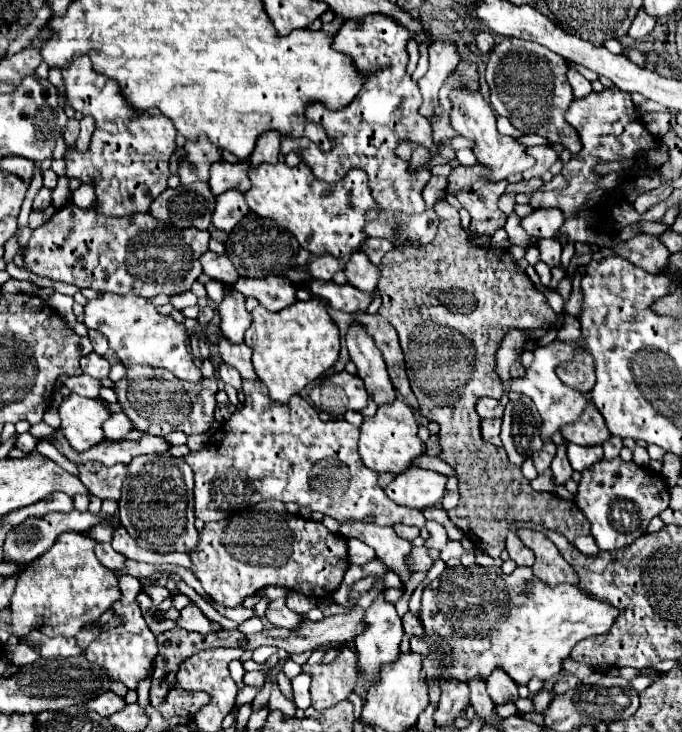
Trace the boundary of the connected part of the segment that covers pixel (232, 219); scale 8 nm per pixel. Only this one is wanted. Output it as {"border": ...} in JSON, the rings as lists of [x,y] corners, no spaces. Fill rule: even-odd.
{"border":[[[228,190],[216,198],[216,210],[212,214],[212,224],[218,230],[230,232],[246,214],[248,214],[248,204],[244,200],[244,194],[238,190]]]}

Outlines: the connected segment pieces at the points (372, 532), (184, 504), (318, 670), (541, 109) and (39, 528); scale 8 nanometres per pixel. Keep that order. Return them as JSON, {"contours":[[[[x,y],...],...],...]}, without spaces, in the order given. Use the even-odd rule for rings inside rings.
{"contours":[[[[350,522],[340,526],[340,534],[346,538],[360,538],[370,548],[376,550],[376,556],[386,562],[386,566],[398,574],[402,584],[406,584],[412,576],[412,570],[406,562],[406,556],[412,552],[412,544],[400,536],[392,528],[382,528],[368,522]]],[[[168,452],[144,454],[130,462],[128,482],[124,482],[124,490],[122,490],[122,498],[118,506],[120,506],[120,522],[126,528],[126,532],[136,540],[138,548],[146,550],[146,544],[154,552],[166,550],[166,548],[176,550],[178,544],[182,552],[196,548],[198,532],[194,528],[192,488],[194,488],[194,474],[190,466],[182,458],[174,458]],[[140,520],[156,520],[156,522],[140,522]],[[150,528],[156,528],[154,534],[160,534],[160,536],[150,538],[152,534]]],[[[342,648],[330,664],[304,664],[302,672],[312,678],[312,708],[326,710],[346,700],[356,688],[356,654]]],[[[504,38],[498,42],[488,58],[486,66],[486,82],[490,86],[490,104],[496,112],[510,112],[510,124],[518,128],[522,134],[540,134],[552,144],[560,144],[570,154],[580,152],[580,138],[576,130],[564,120],[564,112],[568,110],[570,102],[574,100],[572,88],[566,82],[566,62],[558,54],[552,54],[548,48],[536,44],[536,42],[524,42],[520,38]]],[[[72,510],[68,514],[62,512],[52,512],[46,514],[42,518],[28,518],[24,520],[20,526],[14,526],[4,542],[4,562],[14,562],[18,566],[28,566],[28,562],[32,562],[34,558],[38,558],[40,554],[44,554],[44,550],[48,550],[48,546],[52,546],[52,542],[62,534],[62,532],[86,532],[92,526],[110,520],[108,514],[90,514],[90,512],[78,512]]]]}

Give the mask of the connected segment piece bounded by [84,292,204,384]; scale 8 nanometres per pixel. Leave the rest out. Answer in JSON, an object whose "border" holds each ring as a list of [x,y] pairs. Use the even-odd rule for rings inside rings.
{"border":[[[100,292],[98,298],[88,300],[88,304],[84,306],[84,324],[106,336],[110,350],[114,350],[124,366],[142,364],[152,368],[166,368],[176,378],[192,384],[204,380],[198,364],[188,354],[188,334],[184,324],[176,322],[172,316],[160,314],[148,298],[136,294],[120,296],[112,292]]]}

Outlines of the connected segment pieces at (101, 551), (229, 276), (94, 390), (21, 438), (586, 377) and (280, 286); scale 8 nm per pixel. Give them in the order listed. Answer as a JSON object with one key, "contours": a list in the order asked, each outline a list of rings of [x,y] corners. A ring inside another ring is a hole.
{"contours":[[[[100,542],[100,544],[96,546],[96,558],[98,558],[106,568],[110,568],[110,570],[114,570],[114,572],[122,570],[122,568],[124,568],[124,562],[126,562],[126,558],[124,558],[120,552],[116,552],[116,550],[112,548],[112,544],[106,544],[106,542]]],[[[208,250],[200,256],[200,262],[202,262],[202,272],[206,276],[210,276],[212,280],[220,280],[230,286],[238,280],[238,272],[236,272],[234,264],[228,260],[228,256],[218,256]]],[[[72,376],[66,380],[66,388],[70,392],[76,392],[80,396],[90,396],[90,398],[98,398],[100,396],[100,390],[102,390],[102,384],[94,378],[88,378],[88,376]]],[[[24,432],[24,434],[16,434],[16,442],[14,442],[14,448],[20,448],[24,454],[30,454],[34,448],[36,448],[38,440],[30,434],[30,432]]],[[[578,350],[572,362],[560,364],[556,368],[556,374],[560,376],[562,382],[566,382],[568,386],[576,386],[582,392],[588,392],[594,386],[594,360],[590,354]]],[[[268,276],[268,278],[240,278],[234,284],[234,290],[246,298],[256,298],[266,310],[278,312],[298,302],[296,286],[286,280],[286,276]]]]}

